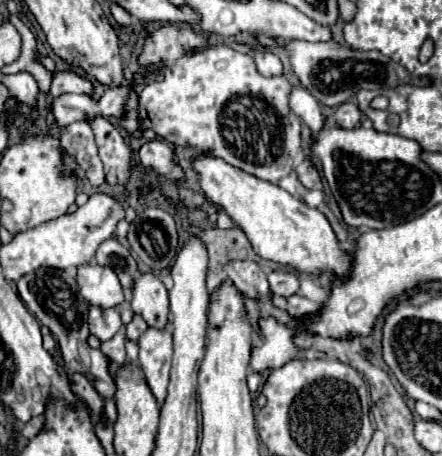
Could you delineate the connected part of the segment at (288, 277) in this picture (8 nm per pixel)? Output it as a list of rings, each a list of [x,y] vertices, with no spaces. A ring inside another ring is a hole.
[[[272,271],[268,275],[268,281],[270,281],[270,291],[276,295],[294,295],[300,287],[298,275],[290,271]]]

